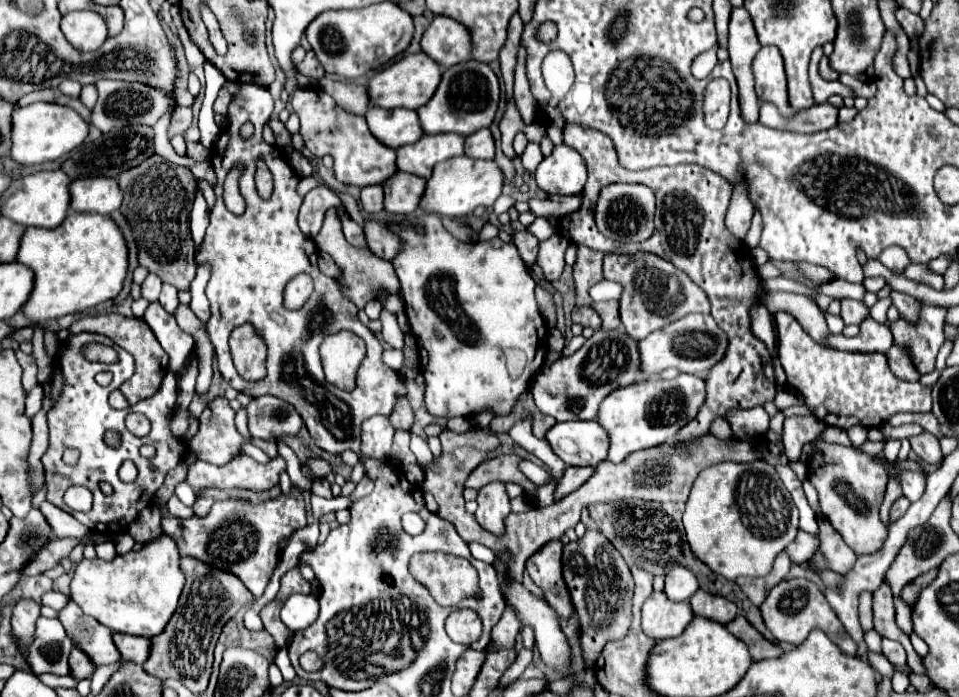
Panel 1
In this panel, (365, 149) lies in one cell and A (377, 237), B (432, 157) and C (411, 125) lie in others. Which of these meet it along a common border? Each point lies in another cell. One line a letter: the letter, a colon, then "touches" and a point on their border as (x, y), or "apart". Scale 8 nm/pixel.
A: apart
B: touches (395, 160)
C: touches (375, 136)

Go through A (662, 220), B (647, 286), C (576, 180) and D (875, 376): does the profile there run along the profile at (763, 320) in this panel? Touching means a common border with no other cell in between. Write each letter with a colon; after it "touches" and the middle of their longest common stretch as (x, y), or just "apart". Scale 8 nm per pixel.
A: touches (756, 334)
B: apart
C: apart
D: touches (776, 334)

